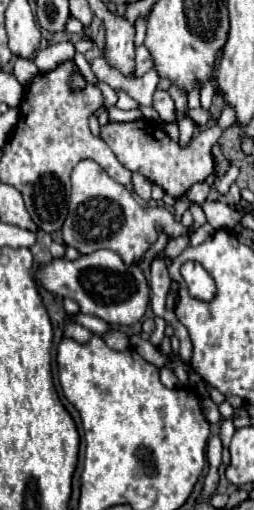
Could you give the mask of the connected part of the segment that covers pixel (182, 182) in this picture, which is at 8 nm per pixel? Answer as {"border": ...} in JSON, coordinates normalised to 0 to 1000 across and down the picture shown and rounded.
{"border":[[[909,208],[878,212],[878,224],[862,227],[854,243],[807,255],[783,255],[752,282],[736,290],[713,290],[705,282],[673,278],[618,243],[579,239],[579,235],[539,235],[539,239],[461,239],[461,243],[421,243],[398,251],[398,271],[429,282],[461,314],[516,337],[547,337],[594,357],[626,361],[657,380],[681,388],[720,384],[760,361],[815,353],[823,341],[839,341],[839,286],[854,282],[870,259],[902,251],[925,239],[925,216]]]}

